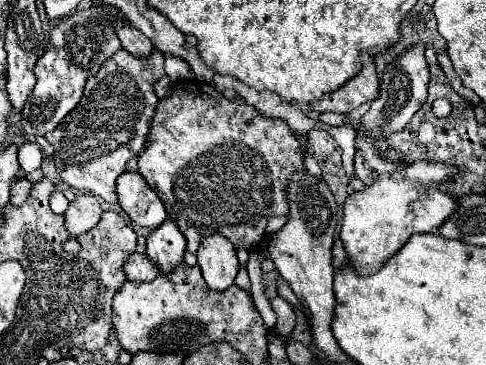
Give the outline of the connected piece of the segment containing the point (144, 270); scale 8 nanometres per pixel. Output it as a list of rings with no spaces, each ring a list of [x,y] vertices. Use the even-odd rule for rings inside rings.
[[[130,254],[128,262],[124,264],[124,272],[128,280],[142,280],[142,282],[150,282],[158,276],[158,268],[154,266],[154,262],[150,262],[150,258],[146,254]]]

